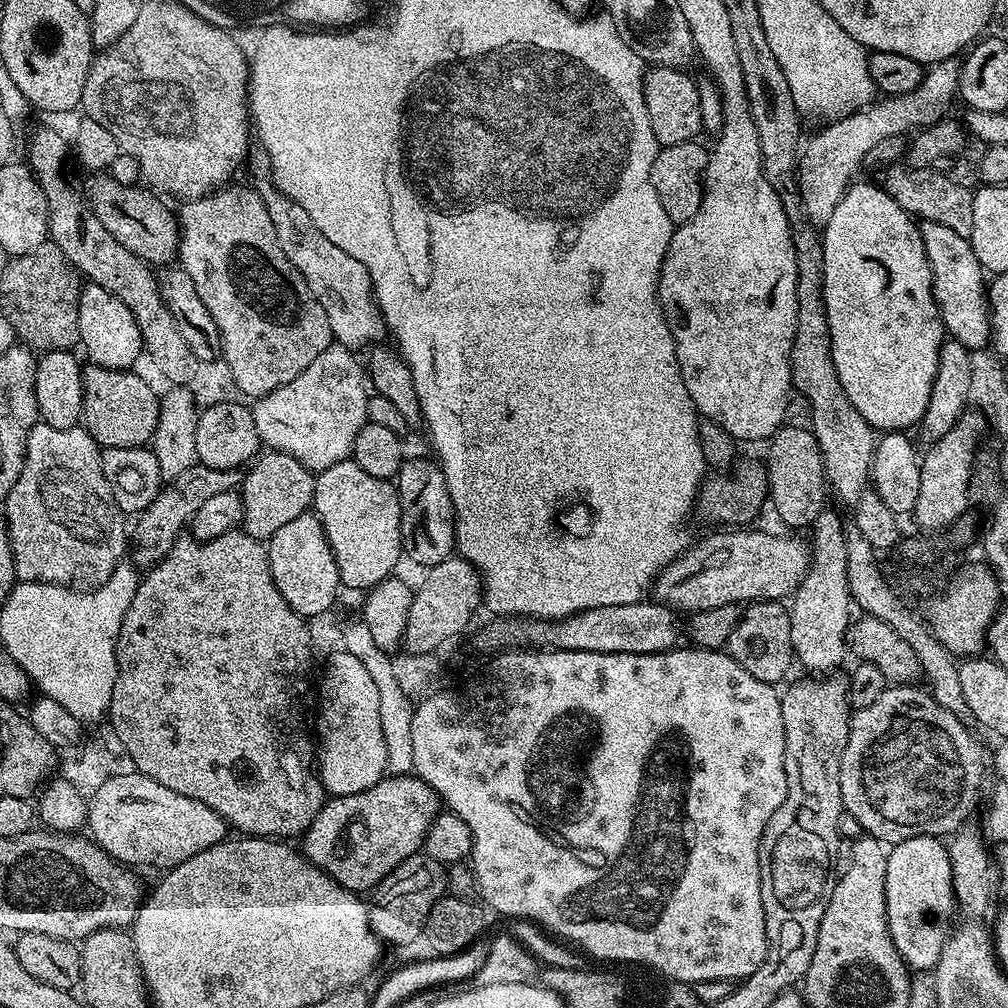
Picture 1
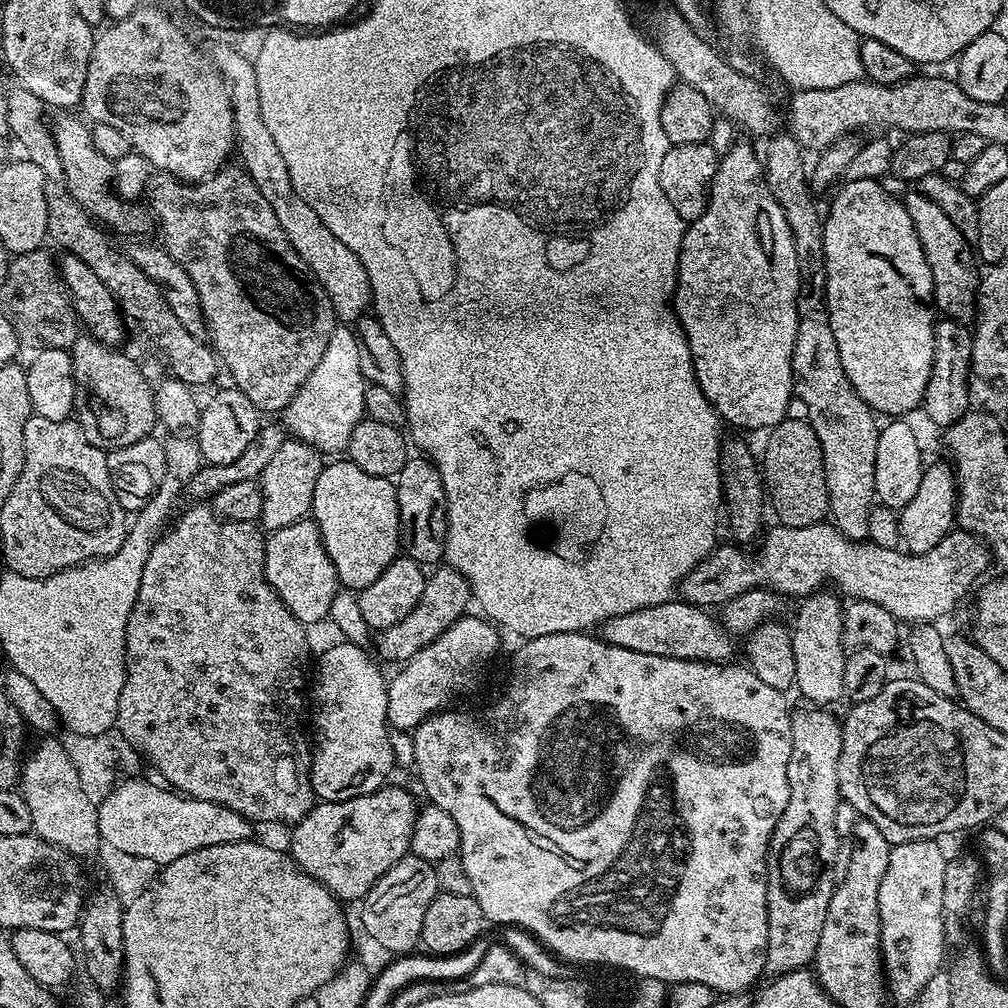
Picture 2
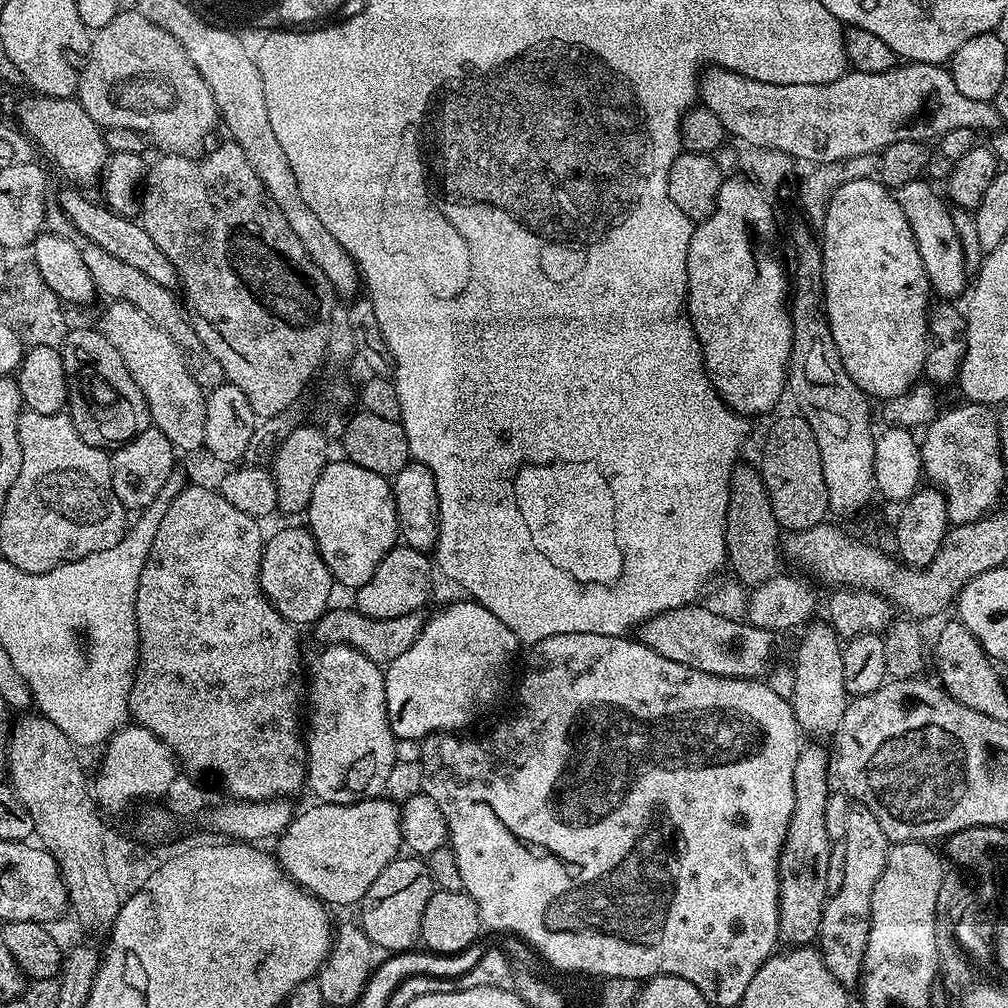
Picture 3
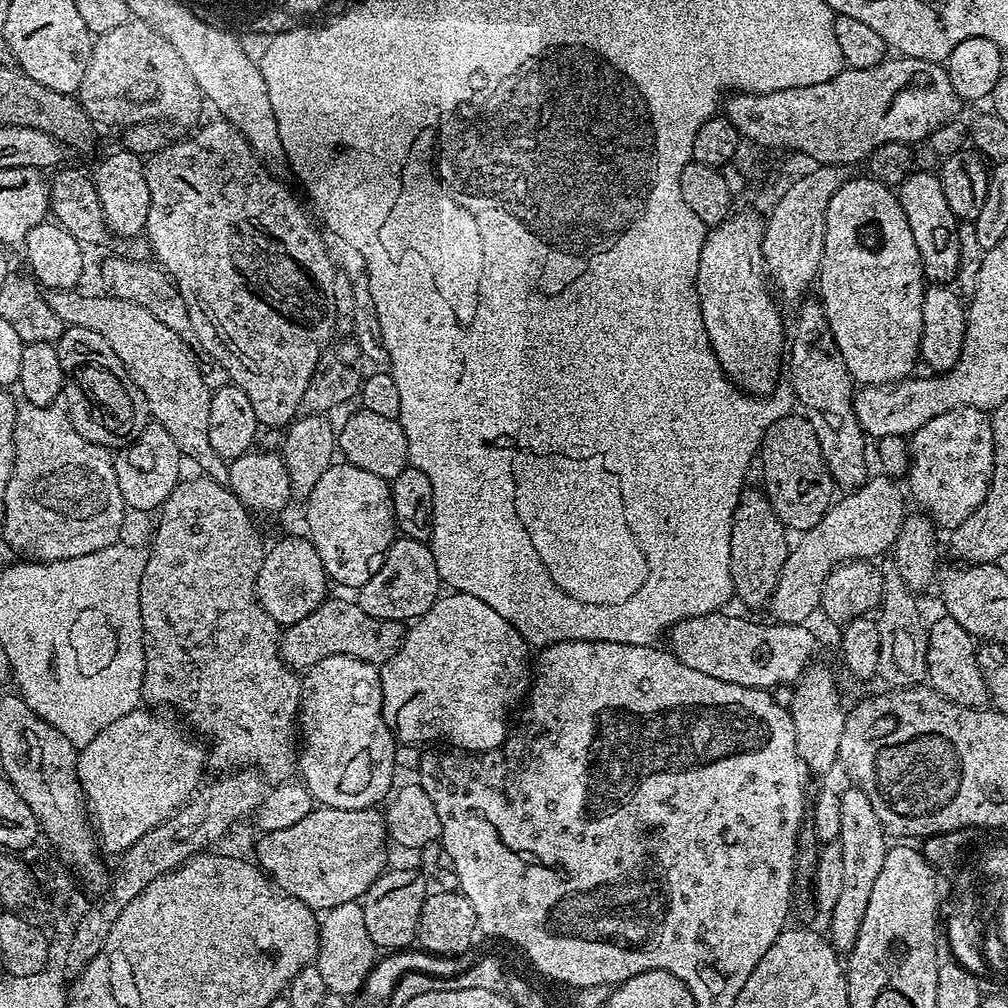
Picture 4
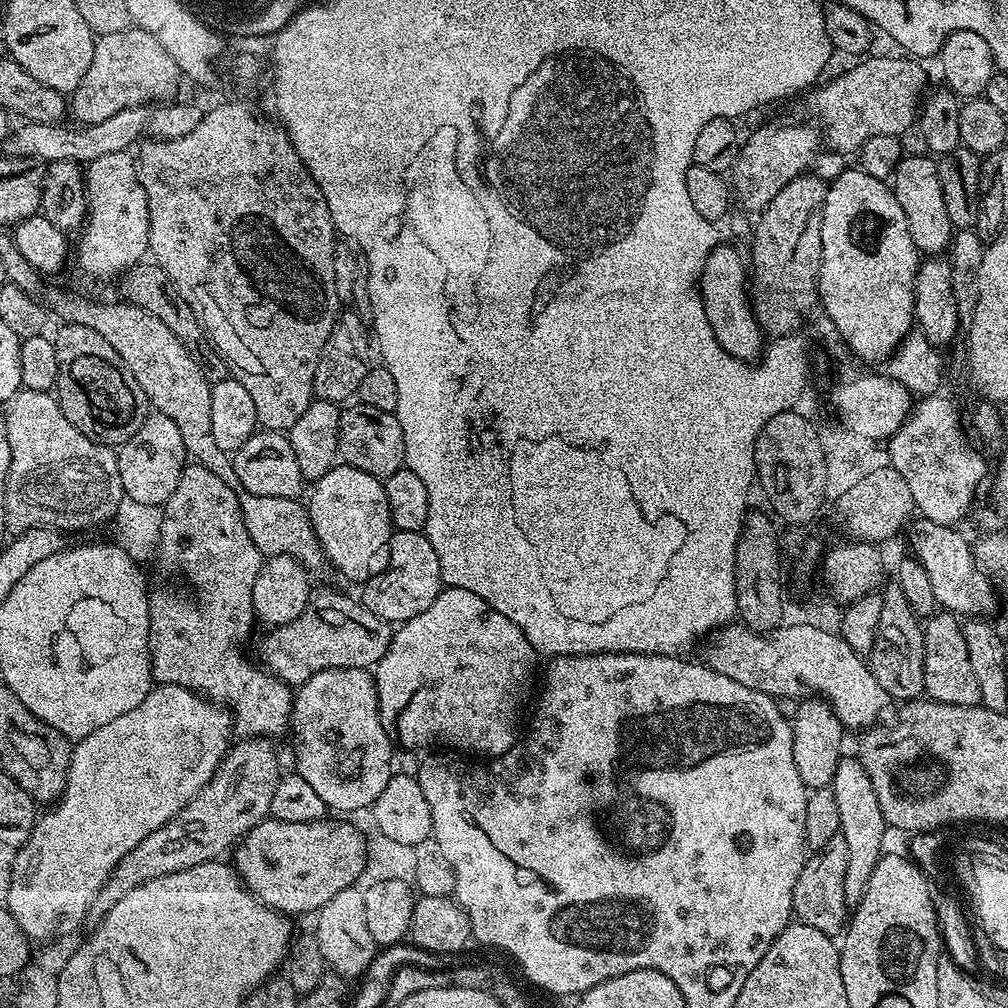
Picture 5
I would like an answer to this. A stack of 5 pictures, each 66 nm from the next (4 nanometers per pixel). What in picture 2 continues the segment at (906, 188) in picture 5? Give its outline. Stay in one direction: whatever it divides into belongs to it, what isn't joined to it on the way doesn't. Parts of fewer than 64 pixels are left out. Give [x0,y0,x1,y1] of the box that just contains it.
[902,190,978,322]

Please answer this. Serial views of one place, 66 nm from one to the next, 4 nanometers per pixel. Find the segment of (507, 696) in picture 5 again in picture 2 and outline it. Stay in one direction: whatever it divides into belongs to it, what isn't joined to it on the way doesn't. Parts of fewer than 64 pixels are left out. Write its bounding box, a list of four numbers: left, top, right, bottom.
[388,614,500,730]

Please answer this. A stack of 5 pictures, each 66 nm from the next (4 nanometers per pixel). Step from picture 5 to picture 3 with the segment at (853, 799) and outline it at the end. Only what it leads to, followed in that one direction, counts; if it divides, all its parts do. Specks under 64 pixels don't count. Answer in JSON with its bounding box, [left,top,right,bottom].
[818,806,890,986]

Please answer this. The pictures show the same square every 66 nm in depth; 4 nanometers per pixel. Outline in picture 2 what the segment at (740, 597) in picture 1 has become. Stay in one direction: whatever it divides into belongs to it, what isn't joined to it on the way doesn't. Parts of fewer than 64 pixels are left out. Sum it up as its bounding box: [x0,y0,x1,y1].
[679,522,990,622]

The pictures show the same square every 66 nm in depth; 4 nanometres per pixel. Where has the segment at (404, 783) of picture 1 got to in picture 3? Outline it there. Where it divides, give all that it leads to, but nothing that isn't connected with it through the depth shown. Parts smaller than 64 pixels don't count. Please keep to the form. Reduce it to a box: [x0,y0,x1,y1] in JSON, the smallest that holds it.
[275,799,402,905]

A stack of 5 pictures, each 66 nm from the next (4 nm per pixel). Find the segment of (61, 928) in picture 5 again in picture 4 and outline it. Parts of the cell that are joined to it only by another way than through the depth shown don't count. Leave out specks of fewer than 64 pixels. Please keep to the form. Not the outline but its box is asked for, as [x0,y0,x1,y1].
[76,710,205,854]

